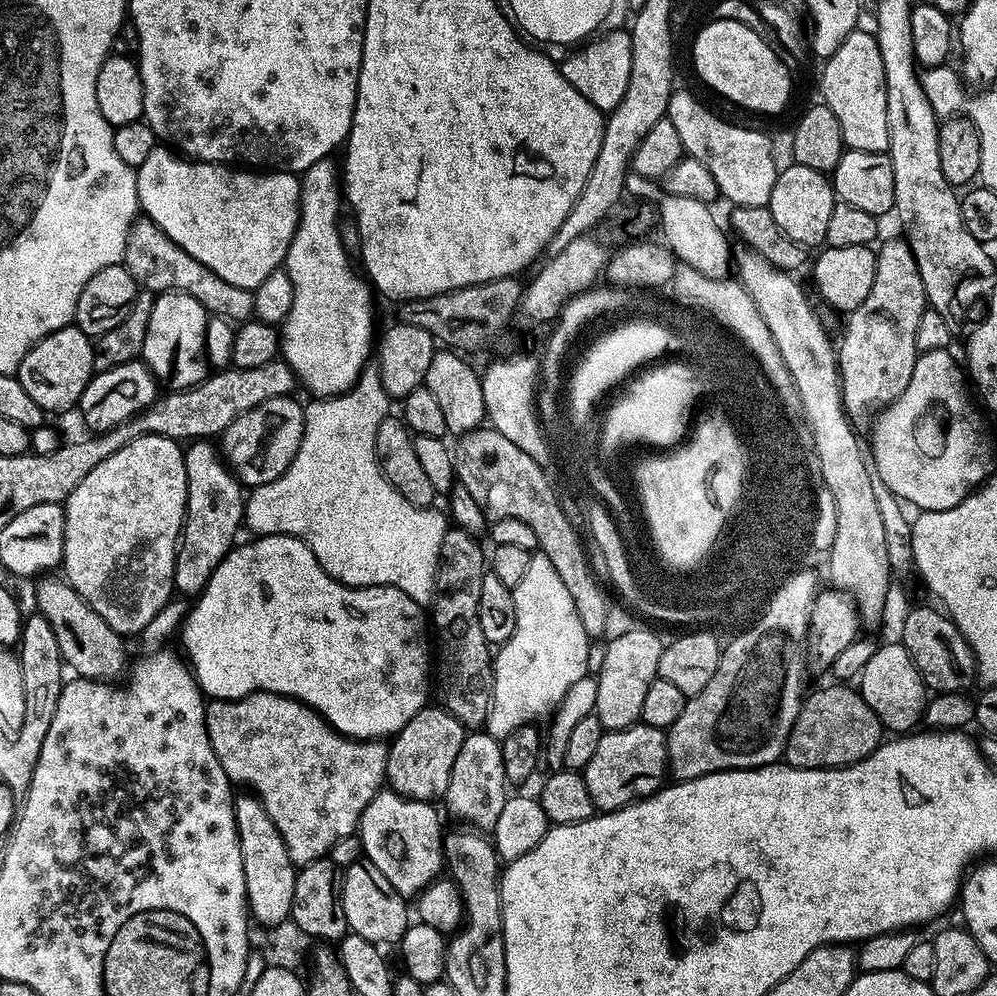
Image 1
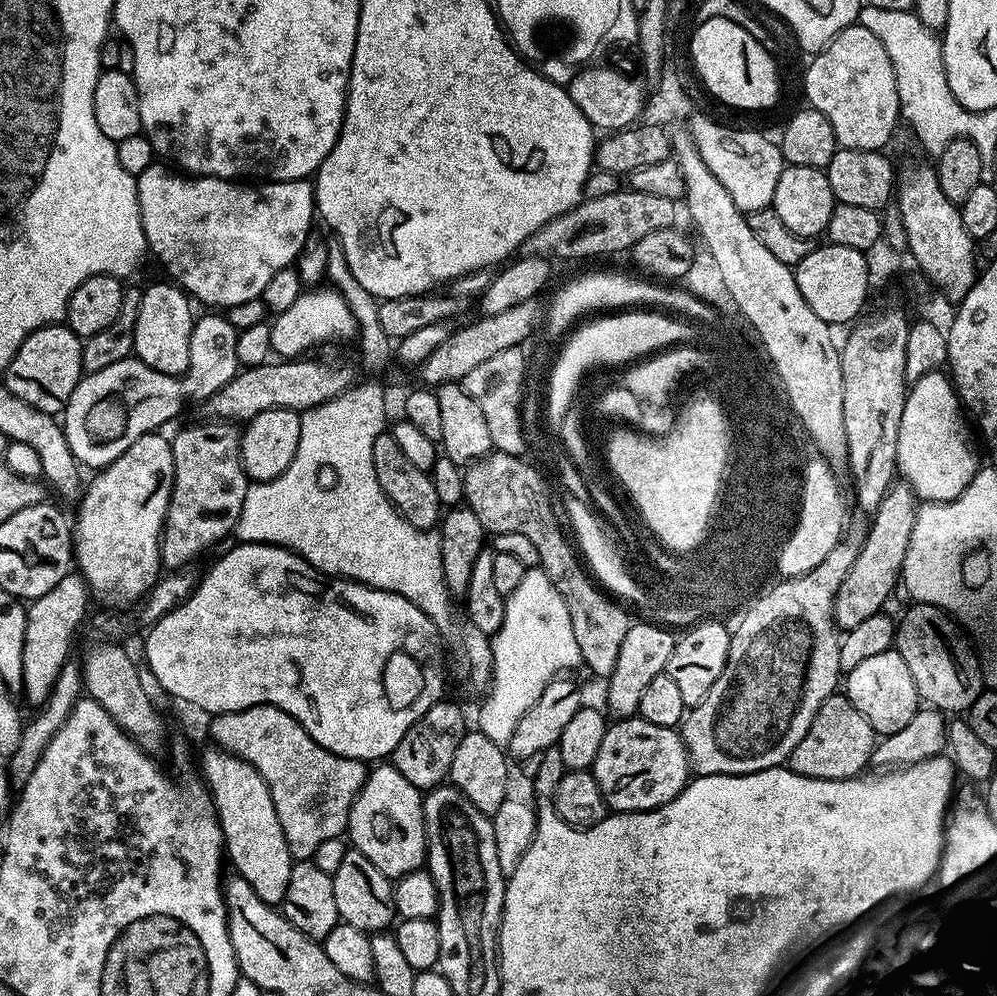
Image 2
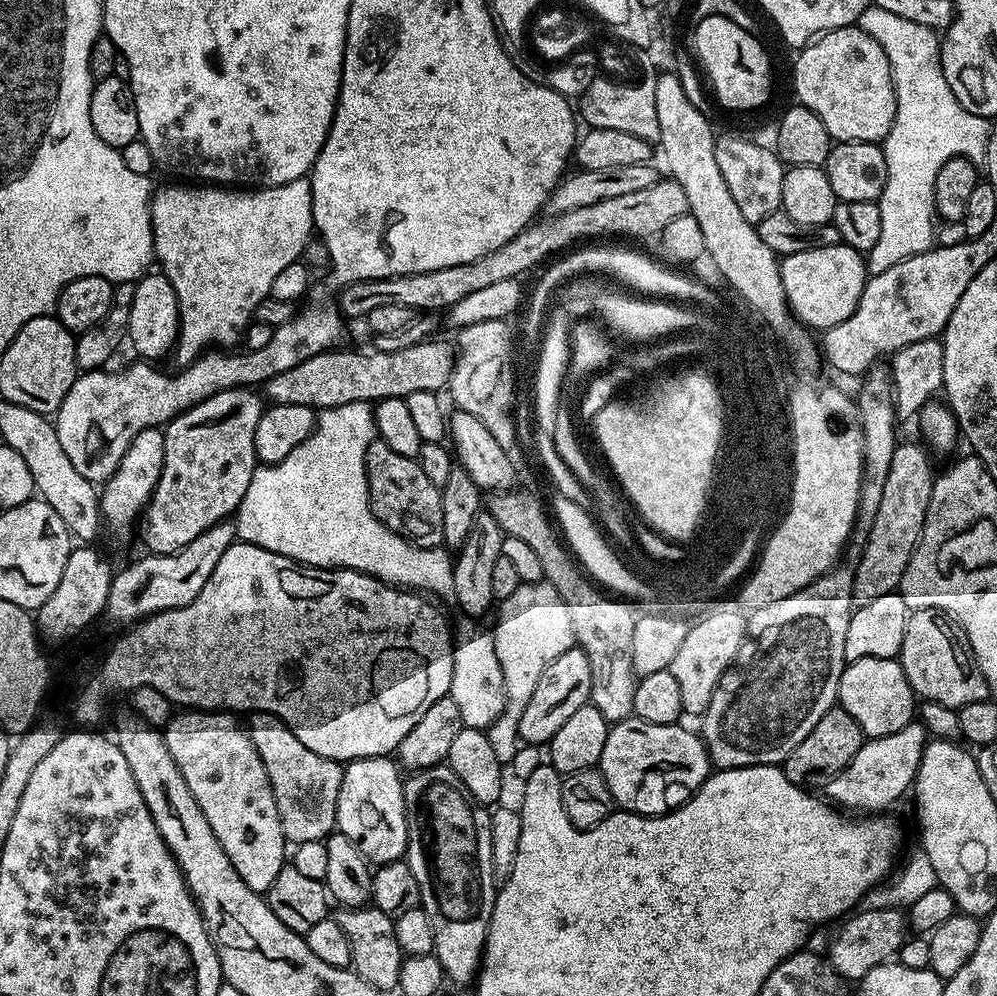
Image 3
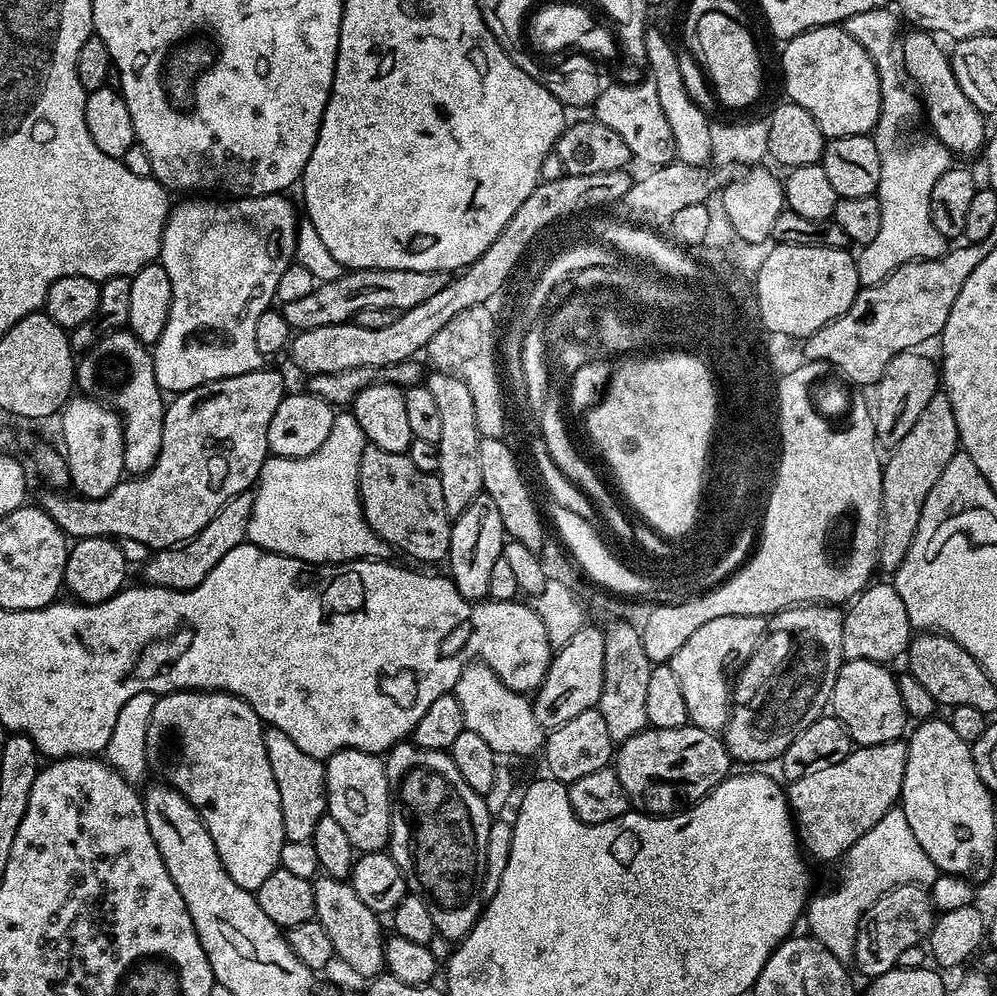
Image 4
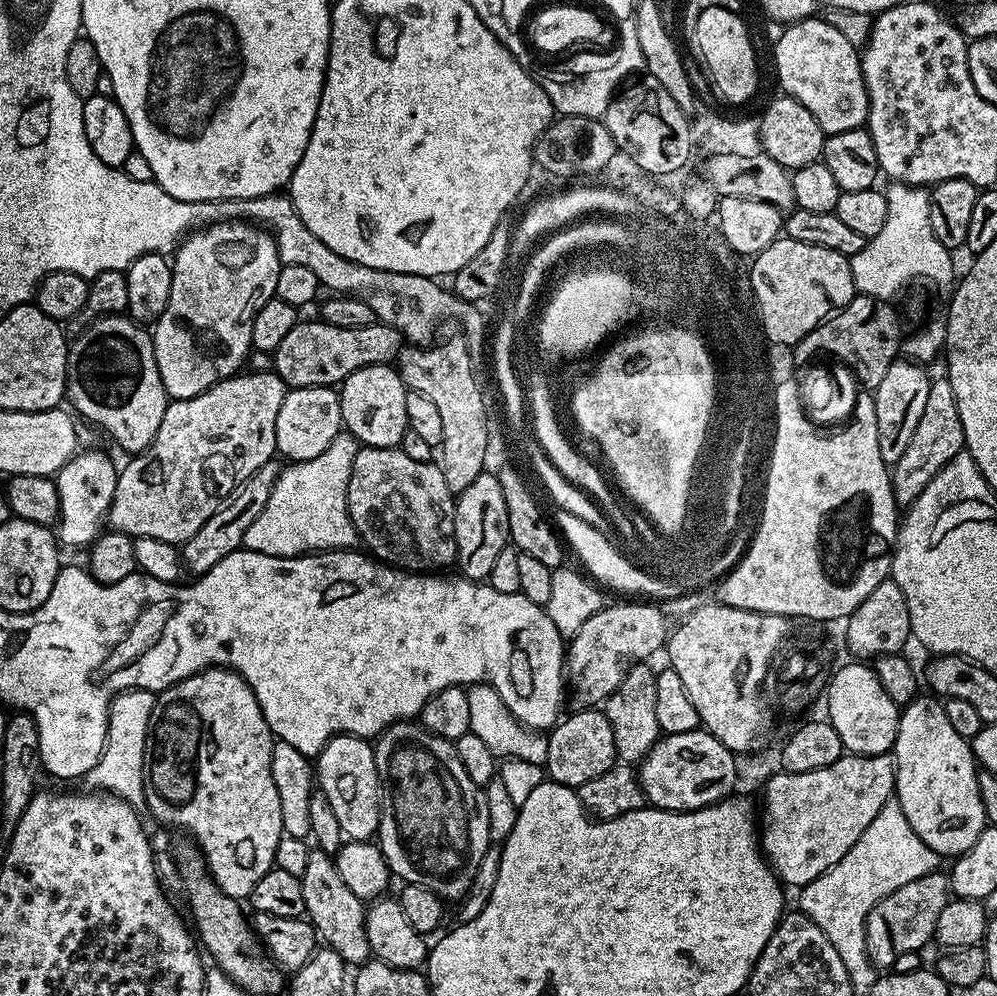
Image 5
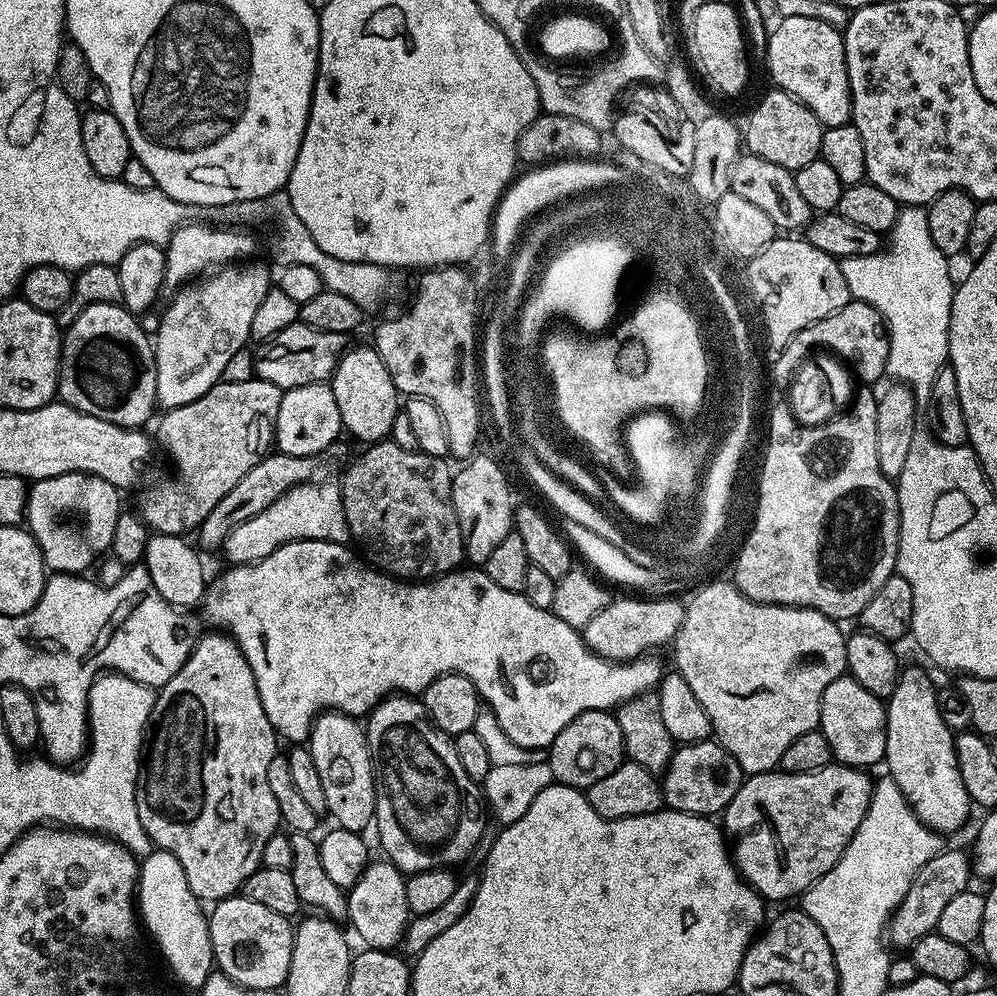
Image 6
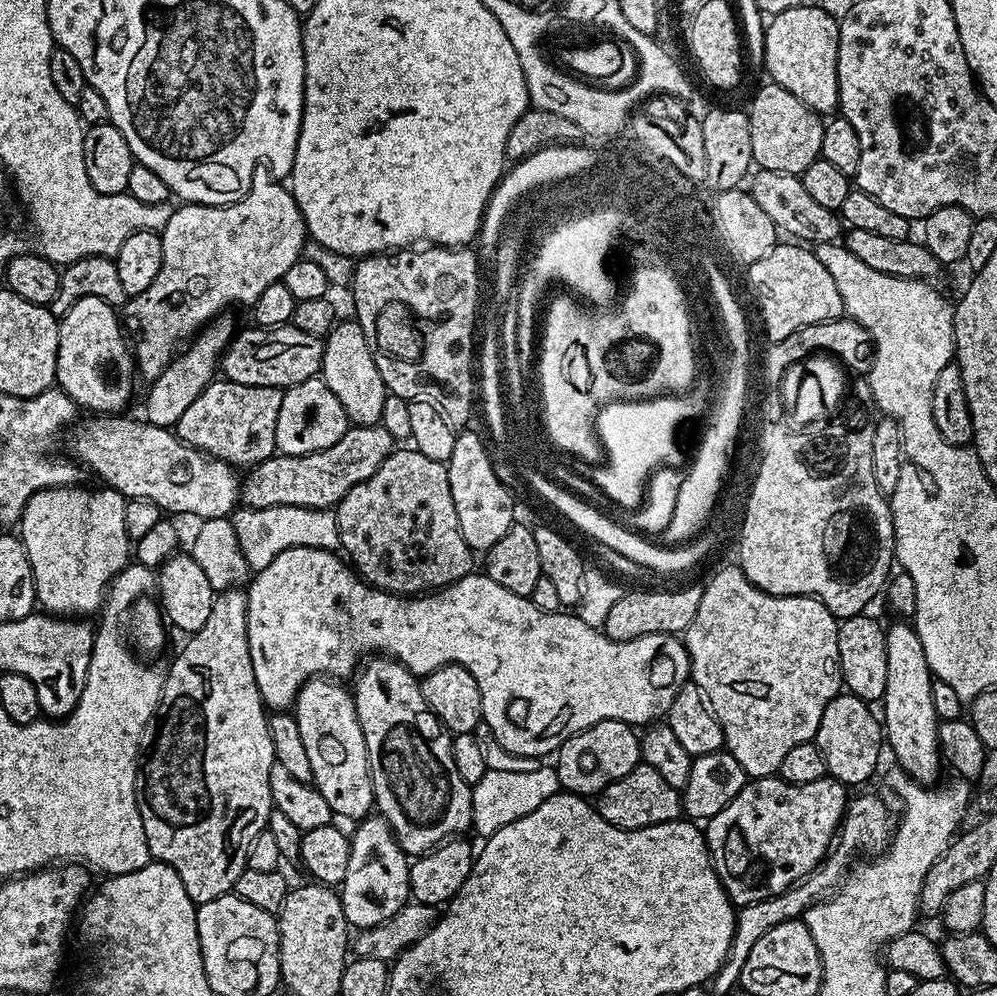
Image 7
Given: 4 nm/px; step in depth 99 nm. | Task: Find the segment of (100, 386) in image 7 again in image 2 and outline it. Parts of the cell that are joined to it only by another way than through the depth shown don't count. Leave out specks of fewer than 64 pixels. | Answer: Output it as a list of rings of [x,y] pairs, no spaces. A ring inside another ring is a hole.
[[[147,432],[142,438],[138,438],[120,457],[114,462],[110,462],[104,468],[99,469],[95,473],[96,476],[92,481],[87,481],[86,487],[83,489],[82,495],[78,501],[80,509],[76,512],[76,520],[74,516],[74,527],[72,528],[72,551],[74,553],[74,564],[78,569],[80,576],[88,583],[88,590],[93,601],[96,600],[100,604],[105,604],[108,610],[128,610],[133,606],[139,605],[144,597],[148,595],[148,591],[156,585],[157,580],[162,575],[162,565],[160,562],[160,534],[164,531],[164,519],[166,518],[166,510],[170,502],[170,494],[172,493],[172,483],[174,482],[174,454],[169,437],[156,432]]]

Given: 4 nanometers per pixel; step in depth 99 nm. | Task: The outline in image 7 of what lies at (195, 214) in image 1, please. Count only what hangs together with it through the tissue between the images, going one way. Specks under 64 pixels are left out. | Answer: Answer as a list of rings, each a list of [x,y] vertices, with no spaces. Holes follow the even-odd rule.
[[[221,314],[212,321],[211,324],[204,325],[190,343],[175,356],[162,370],[162,374],[157,380],[151,381],[148,392],[148,401],[144,404],[143,415],[148,423],[163,428],[172,428],[178,418],[182,418],[182,413],[202,394],[202,390],[207,384],[211,384],[218,372],[218,365],[221,363],[221,356],[227,350],[234,335],[232,320],[228,314]]]

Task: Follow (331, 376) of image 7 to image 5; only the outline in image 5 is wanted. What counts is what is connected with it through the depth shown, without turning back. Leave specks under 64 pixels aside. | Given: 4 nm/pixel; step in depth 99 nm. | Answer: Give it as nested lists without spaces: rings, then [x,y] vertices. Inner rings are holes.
[[[391,363],[364,366],[338,385],[341,425],[365,448],[399,448],[408,430],[406,398],[409,393],[399,371]]]

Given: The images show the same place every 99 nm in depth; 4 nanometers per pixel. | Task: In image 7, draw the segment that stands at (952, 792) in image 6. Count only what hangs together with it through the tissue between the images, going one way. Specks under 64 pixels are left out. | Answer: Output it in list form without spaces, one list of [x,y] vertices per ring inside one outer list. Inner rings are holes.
[[[908,622],[887,625],[886,638],[886,690],[882,707],[882,732],[886,744],[896,755],[895,763],[900,771],[921,786],[937,783],[942,769],[938,730],[940,725],[934,714],[934,702],[930,698],[934,679],[926,662],[926,650],[922,650],[922,638],[918,638],[915,627]]]

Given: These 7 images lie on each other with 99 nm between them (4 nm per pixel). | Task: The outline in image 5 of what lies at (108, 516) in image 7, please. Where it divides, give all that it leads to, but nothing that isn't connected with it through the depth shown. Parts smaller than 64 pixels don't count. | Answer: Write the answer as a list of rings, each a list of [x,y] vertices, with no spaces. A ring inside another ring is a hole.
[[[77,451],[76,455],[62,465],[54,477],[58,505],[58,540],[65,549],[80,547],[83,549],[91,545],[102,531],[108,507],[114,498],[114,486],[118,475],[117,465],[112,465],[111,458],[104,452],[84,451]]]

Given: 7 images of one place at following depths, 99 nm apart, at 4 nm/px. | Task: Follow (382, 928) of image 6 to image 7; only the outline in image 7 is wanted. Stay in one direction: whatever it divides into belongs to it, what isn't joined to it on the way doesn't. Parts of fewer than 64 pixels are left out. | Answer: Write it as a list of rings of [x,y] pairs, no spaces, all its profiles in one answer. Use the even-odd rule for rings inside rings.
[[[369,814],[355,825],[356,833],[351,833],[352,849],[350,850],[350,866],[346,870],[344,883],[339,885],[338,895],[342,902],[344,917],[353,929],[373,928],[386,918],[394,918],[394,914],[403,904],[409,903],[410,893],[408,891],[408,866],[409,857],[400,849],[400,843],[396,840],[391,826],[379,814]]]

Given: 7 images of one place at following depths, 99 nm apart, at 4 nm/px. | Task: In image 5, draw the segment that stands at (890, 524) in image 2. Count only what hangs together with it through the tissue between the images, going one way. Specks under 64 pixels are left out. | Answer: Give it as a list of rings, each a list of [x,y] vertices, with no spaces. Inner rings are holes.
[[[947,375],[935,377],[930,386],[930,395],[926,398],[926,406],[922,410],[922,418],[918,418],[918,427],[902,453],[902,458],[891,465],[892,489],[897,505],[913,504],[922,494],[929,482],[955,458],[959,452],[965,451],[962,418],[958,418],[958,402],[954,398],[954,386],[950,386]]]

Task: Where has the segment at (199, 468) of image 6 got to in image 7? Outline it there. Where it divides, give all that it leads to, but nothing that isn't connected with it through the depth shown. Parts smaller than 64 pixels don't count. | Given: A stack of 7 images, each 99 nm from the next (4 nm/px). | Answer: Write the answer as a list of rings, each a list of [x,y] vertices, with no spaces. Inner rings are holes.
[[[216,378],[204,387],[194,402],[190,402],[189,408],[174,425],[174,431],[193,448],[199,448],[237,469],[248,470],[252,465],[270,459],[277,451],[276,423],[283,397],[284,392],[278,388],[238,385]]]

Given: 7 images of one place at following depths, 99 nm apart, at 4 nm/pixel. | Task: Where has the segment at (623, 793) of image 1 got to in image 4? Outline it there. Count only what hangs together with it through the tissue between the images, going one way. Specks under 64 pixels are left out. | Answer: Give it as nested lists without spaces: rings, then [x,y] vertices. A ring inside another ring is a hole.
[[[649,726],[643,732],[634,734],[634,738],[626,738],[615,749],[614,767],[618,782],[622,782],[622,790],[626,790],[629,801],[637,809],[648,814],[675,814],[687,809],[687,804],[695,805],[703,796],[715,793],[715,788],[719,784],[721,787],[733,771],[734,761],[728,754],[728,747],[717,733],[691,726],[670,730]]]

